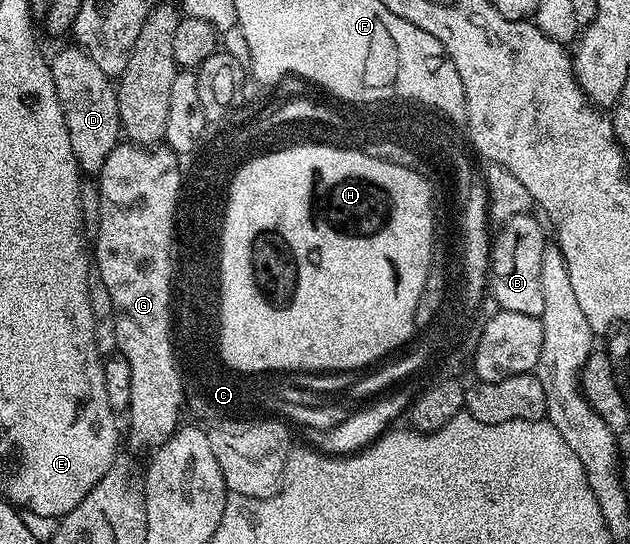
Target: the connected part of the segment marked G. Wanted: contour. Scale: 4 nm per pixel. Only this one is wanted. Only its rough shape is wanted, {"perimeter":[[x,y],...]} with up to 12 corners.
{"perimeter":[[117,143],[94,269],[130,363],[138,448],[176,432],[166,381],[181,158]]}

